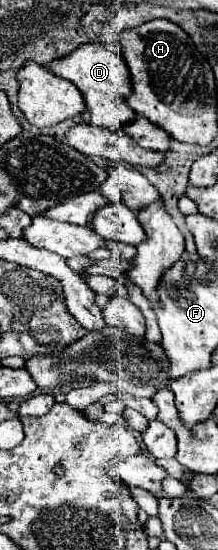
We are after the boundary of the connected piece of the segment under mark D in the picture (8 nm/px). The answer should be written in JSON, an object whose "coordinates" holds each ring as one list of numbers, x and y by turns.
{"coordinates":[[103,44,79,46,69,56,65,56,57,62,51,62,49,70,55,76,73,82,81,90,85,104,87,104,87,110,91,112,91,124,93,126,123,128,125,122,133,122,135,112,127,104,127,96,133,90,131,88,131,74,129,74,127,62,123,60,123,56,119,52,107,50]]}

